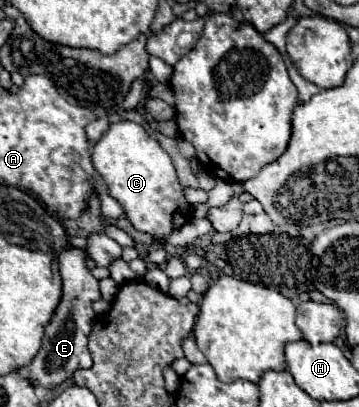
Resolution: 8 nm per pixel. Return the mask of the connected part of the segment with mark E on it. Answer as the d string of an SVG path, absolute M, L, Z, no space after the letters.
M75 247L63 251L59 257L59 269L61 269L61 277L63 277L63 297L61 297L61 303L59 303L53 319L45 327L43 347L33 357L33 361L29 365L29 375L27 375L35 387L45 387L45 389L53 389L59 383L63 383L65 379L73 377L73 373L77 369L89 369L93 365L91 353L87 349L87 337L91 333L93 319L95 319L91 305L93 305L93 301L101 299L99 281L89 273L87 265L85 265L85 251L75 249Z

